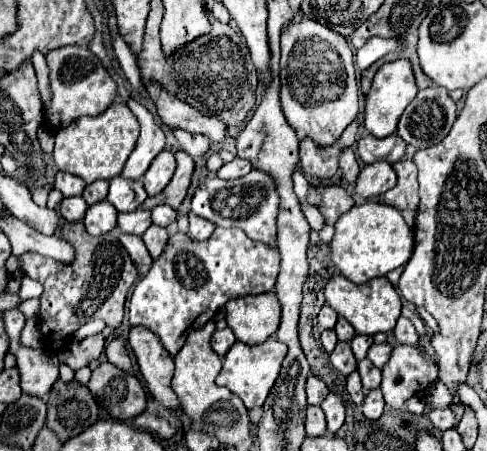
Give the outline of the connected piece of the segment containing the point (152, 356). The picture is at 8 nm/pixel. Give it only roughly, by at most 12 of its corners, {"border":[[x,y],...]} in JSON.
{"border":[[145,326],[129,330],[129,346],[153,398],[167,408],[173,358]]}

